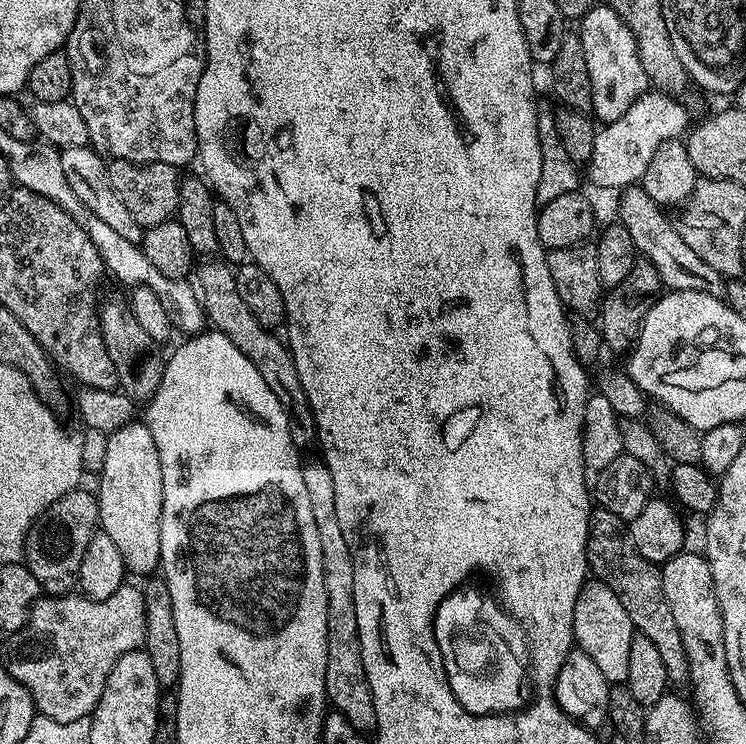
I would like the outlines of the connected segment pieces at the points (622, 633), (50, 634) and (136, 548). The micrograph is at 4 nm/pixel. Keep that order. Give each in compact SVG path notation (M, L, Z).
M589 579L578 594L578 602L574 606L574 644L594 660L595 665L602 670L602 674L612 686L620 686L627 678L629 665L630 644L634 629L625 607L618 597L602 581Z
M124 583L105 600L91 600L83 594L45 595L33 604L26 623L3 641L2 664L17 682L31 692L39 715L54 718L54 722L74 722L83 716L91 717L98 706L106 678L110 670L114 670L114 662L118 662L122 654L137 651L144 644L145 634L144 599L139 587L131 588L131 583Z
M129 422L110 432L104 444L104 457L100 460L100 492L96 504L100 508L99 527L110 534L118 545L118 551L124 559L125 569L129 573L137 572L140 578L155 573L161 567L160 562L160 519L162 518L162 462L158 446L150 434L147 423Z

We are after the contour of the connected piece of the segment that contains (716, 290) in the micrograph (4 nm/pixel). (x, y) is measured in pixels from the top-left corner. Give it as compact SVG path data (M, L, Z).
M642 186L625 188L619 196L619 223L624 224L626 230L630 230L630 238L634 238L637 253L651 262L654 270L658 270L661 285L665 289L673 292L698 290L718 297L725 295L725 281L722 277L714 270L710 270L710 266L706 266L706 262L702 262L702 258L698 258L698 254L694 254L690 246L686 246L682 234L678 234L676 224L668 221L668 216L664 213L667 211L658 202L654 202L654 198L650 198L650 194L646 194Z

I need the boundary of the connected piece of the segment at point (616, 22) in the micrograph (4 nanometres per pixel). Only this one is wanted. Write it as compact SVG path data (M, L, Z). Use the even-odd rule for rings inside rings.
M601 2L597 8L580 17L578 27L582 54L586 54L586 70L590 70L590 112L601 125L609 124L622 118L637 98L649 91L650 81L646 70L642 70L642 58L638 58L638 46L634 42L634 34L630 34L630 26L626 26L626 22L622 22L622 18L607 3Z

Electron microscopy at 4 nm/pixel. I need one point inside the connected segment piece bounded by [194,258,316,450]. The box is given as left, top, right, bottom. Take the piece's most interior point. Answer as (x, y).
(224, 310)

